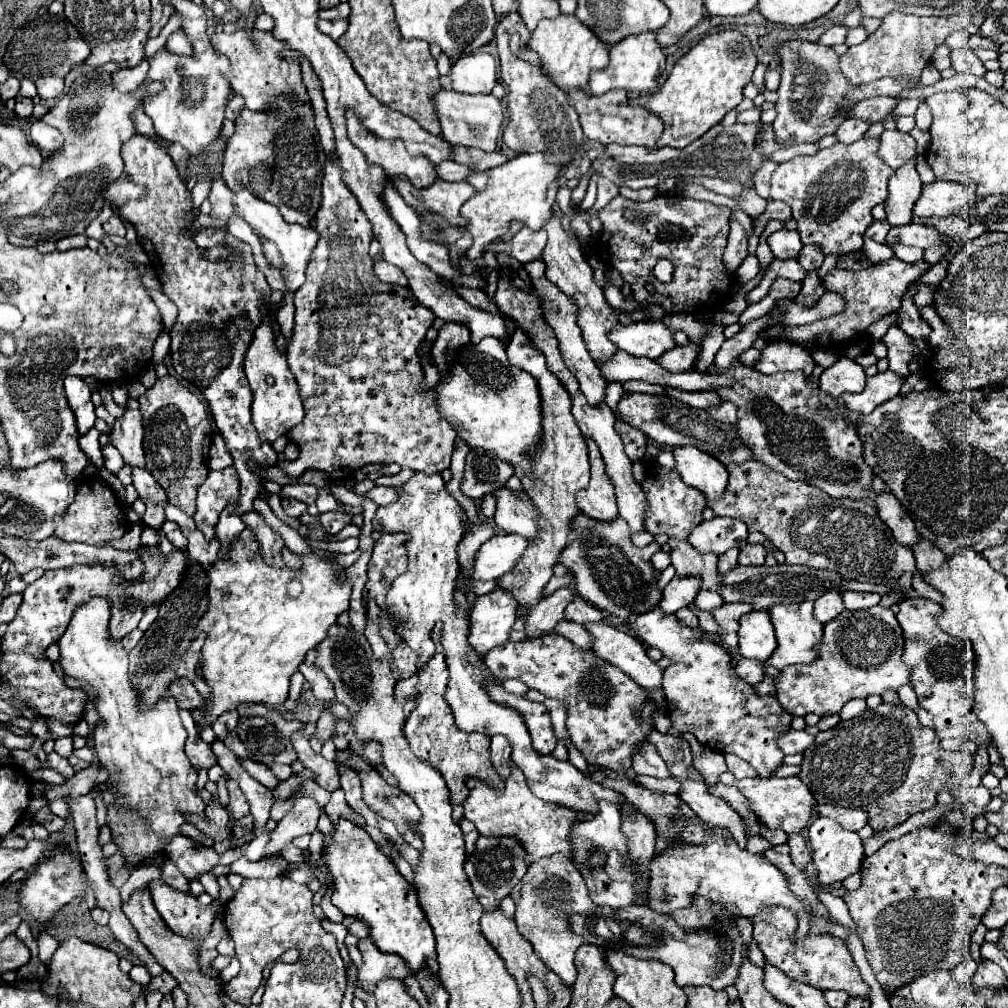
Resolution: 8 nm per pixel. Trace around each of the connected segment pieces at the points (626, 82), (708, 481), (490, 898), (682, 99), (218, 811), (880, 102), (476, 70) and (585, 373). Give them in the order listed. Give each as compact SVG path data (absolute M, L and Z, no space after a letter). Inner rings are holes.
M640 33L634 37L628 37L628 41L620 41L616 47L610 49L610 63L602 71L592 71L588 81L588 93L590 95L602 95L612 89L624 89L632 93L650 93L658 85L660 71L664 69L666 57L656 41L654 33Z
M678 447L674 449L674 459L682 481L700 489L700 493L706 497L706 505L710 505L710 501L718 501L724 495L728 471L712 455L696 447Z
M480 835L476 841L476 851L468 855L464 863L464 871L470 879L476 899L484 907L484 911L492 911L500 905L500 899L510 895L514 885L526 873L526 851L522 843L514 837L484 837Z
M720 31L704 37L680 57L660 91L632 99L632 105L646 107L660 117L664 123L664 133L658 139L660 147L682 149L718 125L722 117L742 101L742 89L750 83L756 63L752 47L740 31Z
M212 797L210 803L206 803L204 817L198 817L198 815L184 815L184 817L188 823L198 827L202 833L212 837L214 841L222 841L222 839L230 837L230 827L228 827L230 815L228 815L226 807L218 803L216 797Z
M874 97L874 99L864 99L854 107L854 117L866 119L870 123L884 119L888 113L894 111L898 105L898 100L892 97Z
M488 53L460 57L452 69L452 89L458 93L490 93L496 85L496 61Z
M532 261L528 265L524 265L530 281L532 281L532 287L538 291L540 299L544 301L544 319L548 321L548 325L554 329L556 333L556 339L558 339L558 347L560 347L560 353L562 353L562 359L564 363L568 365L568 369L572 369L572 373L576 375L578 383L580 383L580 389L582 393L586 395L588 403L590 405L600 405L604 401L604 389L606 389L606 381L598 369L598 365L592 361L588 349L586 349L586 343L582 339L582 331L578 327L578 309L576 309L576 301L572 301L572 297L568 297L566 293L560 293L560 289L556 289L556 285L552 285L546 275L544 275L544 261Z

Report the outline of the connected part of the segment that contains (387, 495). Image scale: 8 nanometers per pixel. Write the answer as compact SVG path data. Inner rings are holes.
M374 487L374 489L372 489L372 491L368 491L364 497L366 497L366 499L372 499L378 507L382 507L382 505L388 505L388 503L396 501L396 499L394 499L394 497L396 497L396 493L394 493L394 489L392 489L392 487Z

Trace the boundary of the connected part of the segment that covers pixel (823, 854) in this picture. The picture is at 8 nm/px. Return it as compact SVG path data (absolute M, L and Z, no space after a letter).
M818 817L812 821L808 829L810 845L812 845L812 861L818 869L818 881L820 885L832 885L836 881L844 881L848 875L860 871L864 849L862 849L862 839L858 833L844 829L840 823L828 819L828 817Z

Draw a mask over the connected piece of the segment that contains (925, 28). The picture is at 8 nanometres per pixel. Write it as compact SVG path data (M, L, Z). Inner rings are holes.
M888 13L882 25L860 45L850 47L844 55L840 55L840 69L852 81L852 85L866 85L870 81L882 77L894 77L900 73L908 73L912 77L920 77L920 71L930 63L930 57L938 45L944 43L946 35L956 29L966 29L970 33L978 33L986 13L978 15L952 15L952 17L918 17L906 13Z

